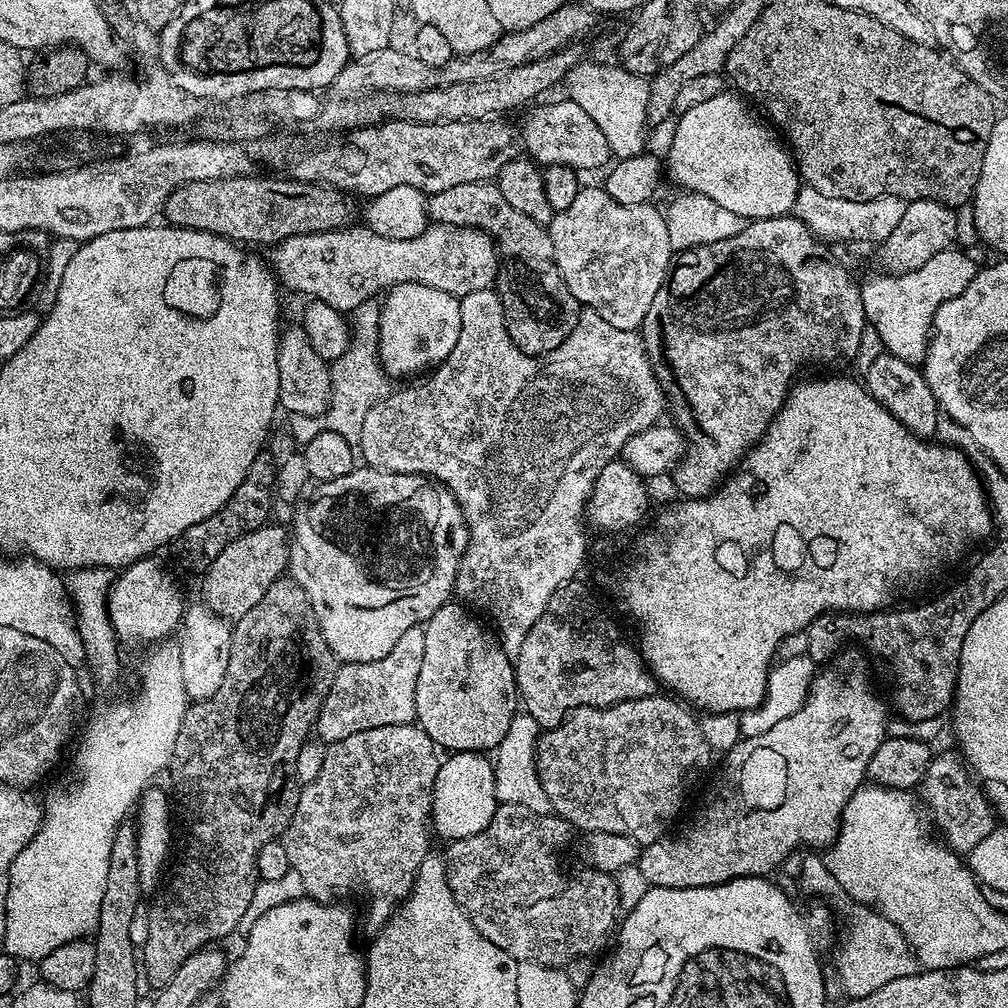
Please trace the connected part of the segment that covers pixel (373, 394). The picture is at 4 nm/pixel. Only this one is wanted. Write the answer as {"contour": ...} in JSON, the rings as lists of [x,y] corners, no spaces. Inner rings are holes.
{"contour":[[[373,298],[362,302],[350,314],[352,340],[348,343],[346,354],[342,358],[331,361],[330,382],[332,383],[332,401],[320,416],[292,416],[292,436],[306,445],[315,435],[323,431],[334,431],[343,434],[358,434],[362,430],[362,421],[370,414],[372,407],[393,391],[394,384],[387,372],[380,365],[378,343],[380,341],[380,309],[379,299]]]}

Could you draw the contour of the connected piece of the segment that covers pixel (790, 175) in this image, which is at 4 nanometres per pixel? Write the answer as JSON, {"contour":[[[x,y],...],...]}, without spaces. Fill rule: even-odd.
{"contour":[[[725,90],[717,97],[681,113],[672,136],[668,158],[666,157],[667,177],[678,184],[680,189],[713,198],[714,202],[718,202],[734,214],[743,216],[748,222],[789,215],[796,207],[796,196],[802,187],[798,169],[789,149],[781,141],[780,145],[768,133],[767,123],[759,124],[752,117],[751,110],[753,111],[746,103],[745,97],[735,91]]]}

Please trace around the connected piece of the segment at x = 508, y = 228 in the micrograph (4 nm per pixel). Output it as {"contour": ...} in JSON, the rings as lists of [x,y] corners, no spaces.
{"contour":[[[464,182],[462,186],[449,186],[446,190],[438,190],[427,197],[428,219],[433,224],[449,224],[459,228],[480,228],[496,241],[496,247],[504,261],[496,273],[494,291],[500,295],[504,307],[504,318],[508,321],[508,333],[518,346],[528,356],[544,356],[552,352],[574,330],[580,320],[582,305],[576,301],[574,294],[566,286],[562,274],[554,258],[554,242],[550,242],[547,227],[526,218],[506,198],[502,198],[502,190],[494,182]]]}

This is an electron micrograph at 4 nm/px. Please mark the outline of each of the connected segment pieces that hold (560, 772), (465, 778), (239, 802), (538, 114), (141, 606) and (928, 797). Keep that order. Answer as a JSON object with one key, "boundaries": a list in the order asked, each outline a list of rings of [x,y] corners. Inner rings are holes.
{"boundaries":[[[[657,694],[641,700],[623,700],[605,708],[576,708],[568,713],[568,716],[558,726],[541,731],[536,742],[536,773],[542,782],[542,790],[546,790],[555,815],[561,816],[567,824],[572,825],[573,829],[580,831],[581,828],[581,833],[605,832],[606,834],[633,836],[636,843],[641,846],[665,835],[677,823],[676,815],[683,810],[684,799],[687,798],[688,791],[699,782],[704,767],[714,759],[714,753],[706,742],[706,738],[702,738],[699,719],[695,715],[692,717],[693,713],[679,699],[668,696]]],[[[454,752],[441,763],[432,787],[432,827],[439,839],[451,842],[486,830],[497,807],[493,761],[484,752]]],[[[281,578],[266,590],[266,598],[254,606],[254,610],[246,610],[242,618],[235,621],[232,630],[232,641],[230,642],[230,666],[226,666],[226,678],[222,678],[222,686],[218,686],[218,691],[210,694],[210,698],[189,703],[186,714],[182,718],[182,726],[178,730],[178,738],[174,741],[174,754],[170,758],[166,769],[166,776],[172,779],[170,796],[174,801],[175,811],[178,813],[178,824],[184,827],[184,857],[180,860],[180,865],[176,868],[176,877],[169,882],[168,888],[161,887],[155,893],[156,897],[152,900],[152,905],[148,908],[148,929],[144,932],[144,944],[142,940],[142,975],[148,980],[153,989],[159,990],[178,974],[182,967],[182,962],[190,958],[192,954],[203,948],[215,945],[216,940],[224,940],[232,931],[237,931],[242,922],[242,914],[246,914],[246,909],[250,907],[250,901],[254,899],[254,890],[258,883],[258,873],[256,870],[256,859],[262,850],[271,840],[283,837],[288,829],[290,818],[294,818],[298,798],[300,797],[301,785],[296,784],[296,763],[300,760],[300,751],[304,748],[304,739],[308,732],[313,731],[314,720],[309,716],[292,716],[292,708],[300,704],[300,695],[304,692],[304,684],[300,681],[300,676],[292,668],[304,668],[316,656],[316,651],[324,648],[322,630],[318,626],[318,618],[314,614],[314,606],[310,606],[310,598],[302,586],[291,578]]],[[[567,98],[556,100],[553,104],[537,103],[527,109],[528,117],[524,120],[524,125],[519,125],[518,140],[529,157],[541,166],[550,164],[561,164],[570,166],[577,170],[584,168],[600,168],[607,160],[613,159],[610,150],[610,142],[606,142],[606,137],[602,130],[598,130],[598,125],[594,123],[594,118],[578,106],[578,102]]],[[[152,558],[139,560],[137,564],[123,569],[112,581],[112,588],[108,592],[108,618],[112,621],[112,629],[116,631],[116,635],[121,641],[129,640],[132,644],[152,646],[171,637],[168,635],[171,632],[173,635],[183,621],[186,599],[184,600],[183,594],[180,593],[175,578],[162,565],[155,564],[156,562]]],[[[955,751],[952,752],[933,755],[918,792],[922,800],[924,795],[925,805],[928,803],[930,807],[936,808],[936,824],[940,827],[939,835],[943,843],[957,854],[967,854],[974,850],[974,846],[978,846],[978,842],[982,842],[982,838],[986,838],[986,834],[997,828],[998,816],[985,789],[968,771],[963,759]]]]}

